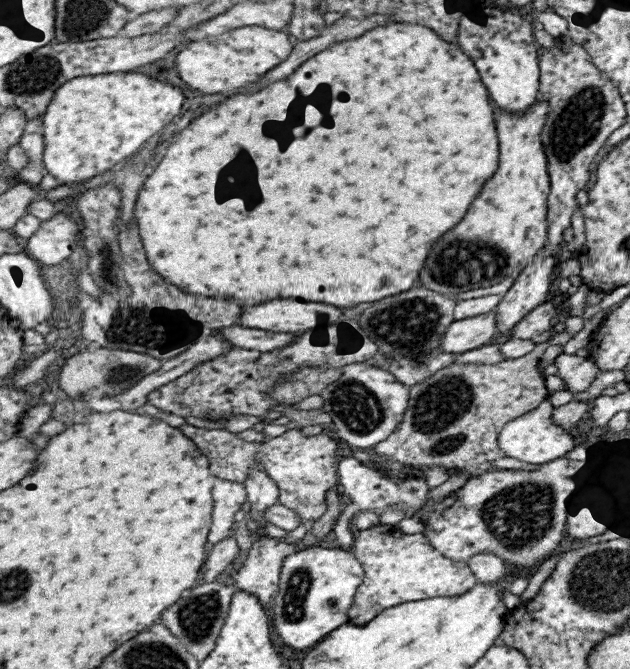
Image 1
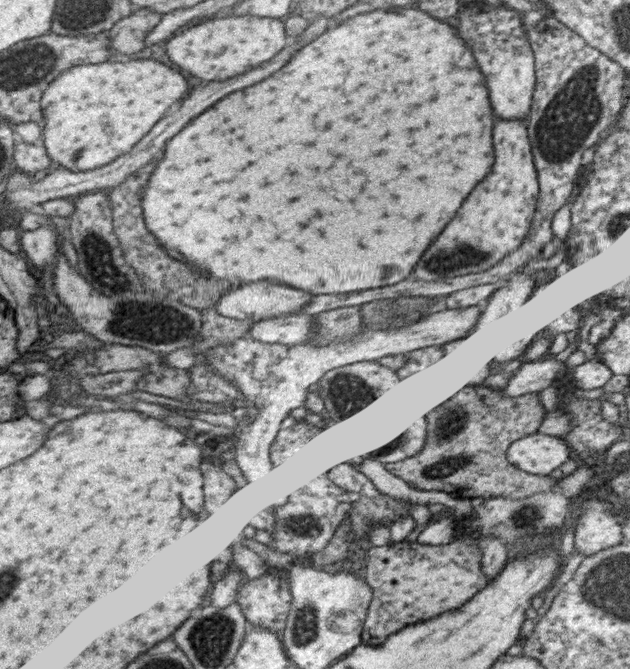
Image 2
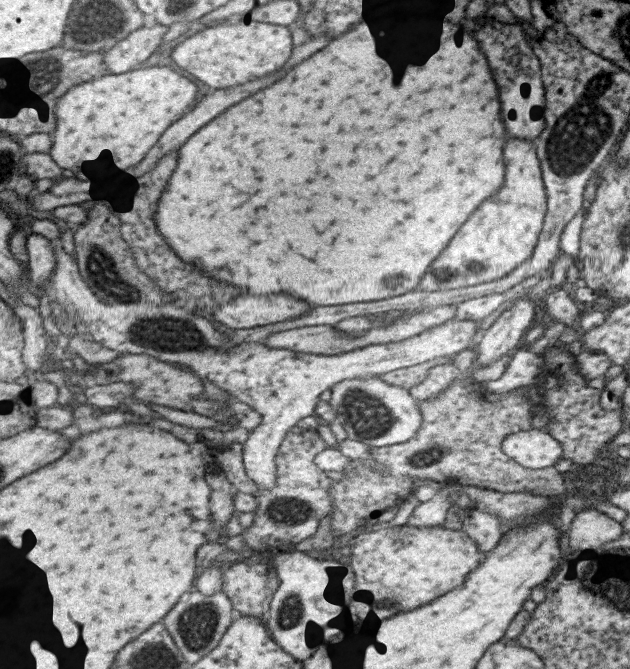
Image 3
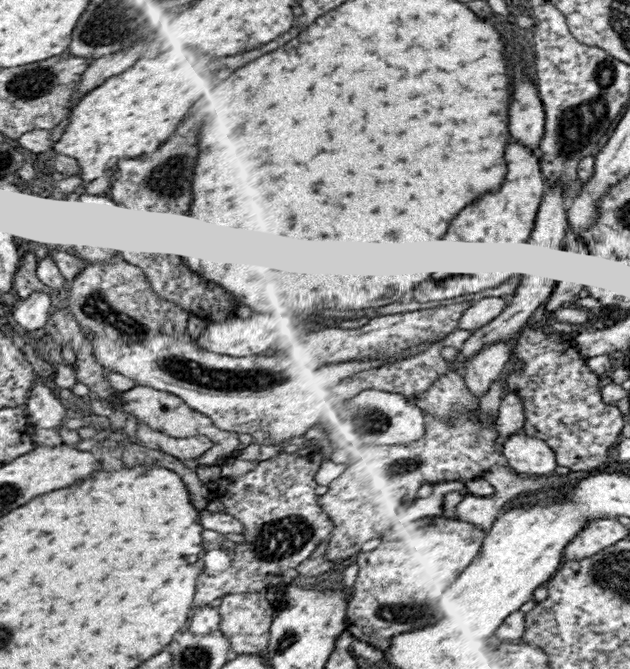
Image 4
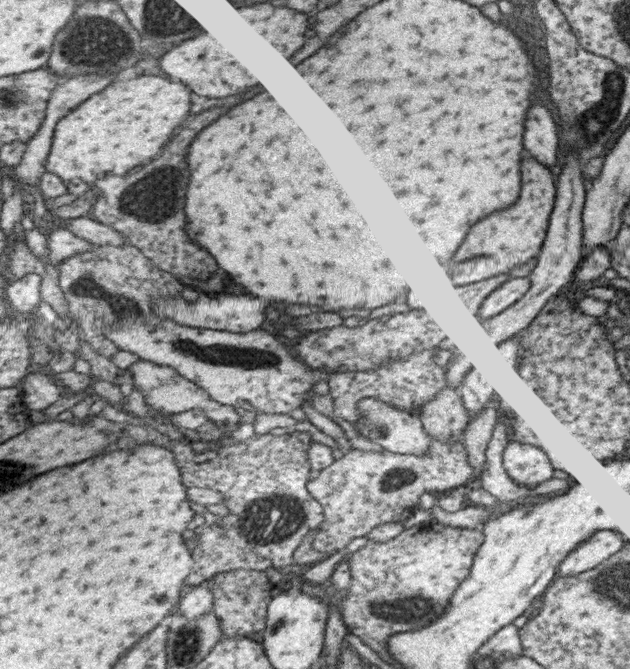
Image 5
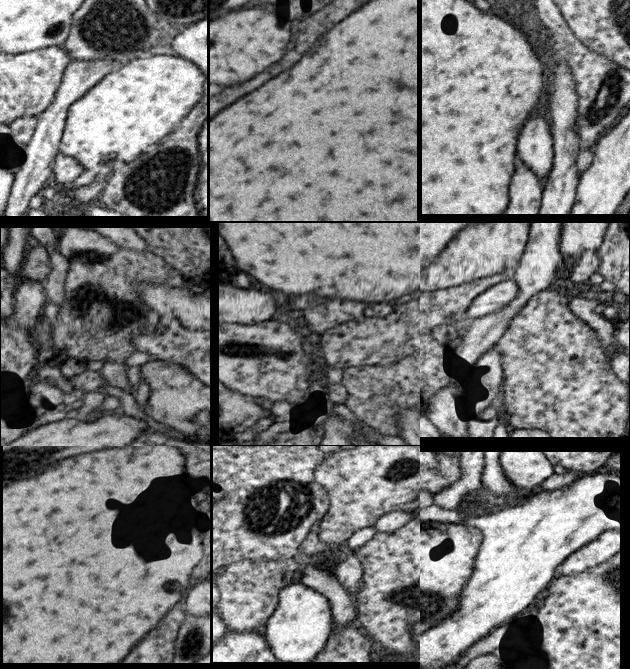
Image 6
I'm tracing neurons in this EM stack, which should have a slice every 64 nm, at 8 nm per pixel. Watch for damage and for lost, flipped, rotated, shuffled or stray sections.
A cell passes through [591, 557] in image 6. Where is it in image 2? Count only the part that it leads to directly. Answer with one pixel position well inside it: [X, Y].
[596, 529]

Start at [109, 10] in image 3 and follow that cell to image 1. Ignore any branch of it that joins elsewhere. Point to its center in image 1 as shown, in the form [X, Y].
[82, 14]

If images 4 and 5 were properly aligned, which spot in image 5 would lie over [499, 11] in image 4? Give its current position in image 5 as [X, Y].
[509, 16]

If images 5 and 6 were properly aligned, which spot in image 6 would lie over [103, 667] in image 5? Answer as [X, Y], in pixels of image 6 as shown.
[116, 651]

